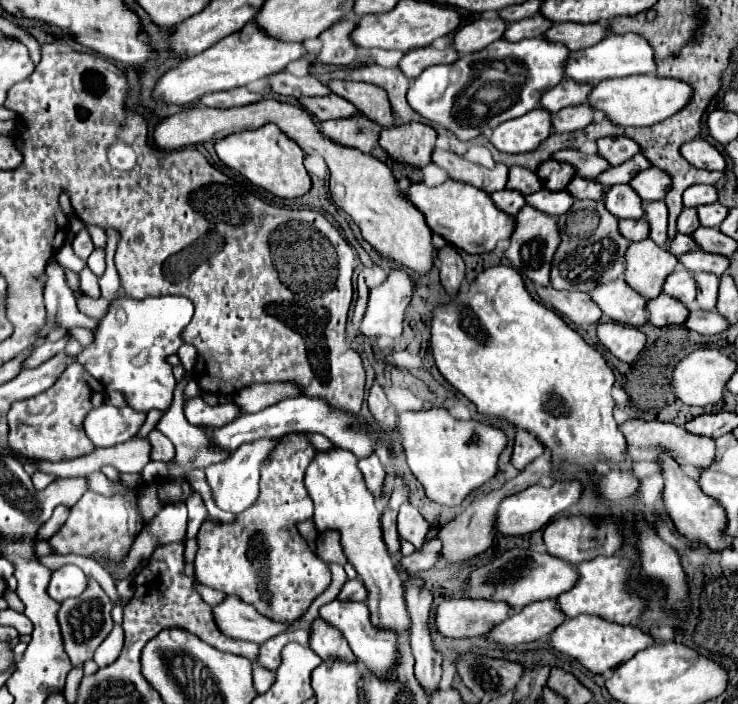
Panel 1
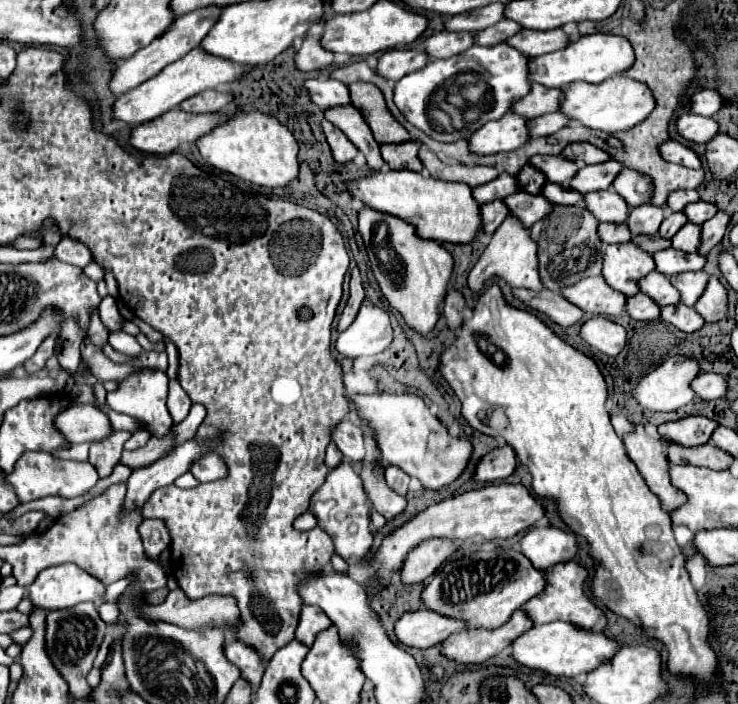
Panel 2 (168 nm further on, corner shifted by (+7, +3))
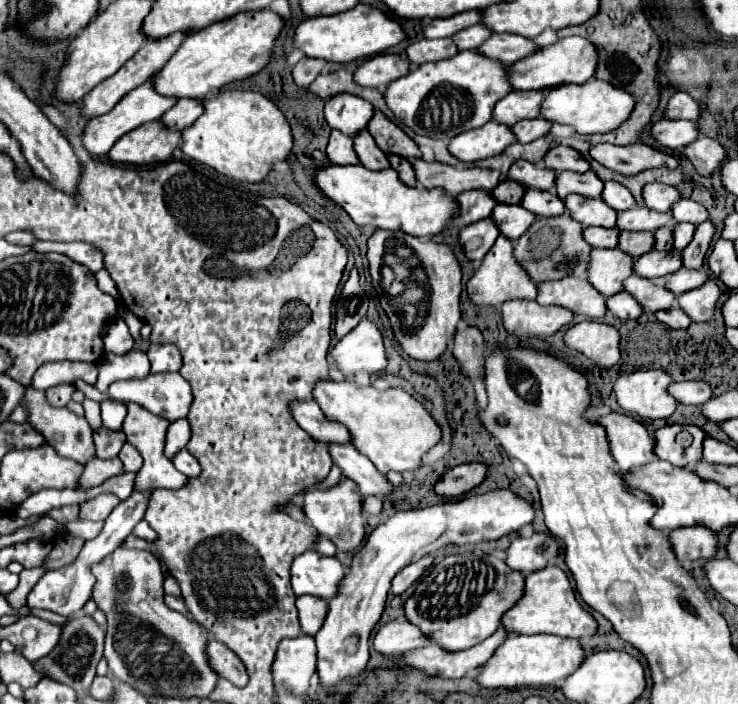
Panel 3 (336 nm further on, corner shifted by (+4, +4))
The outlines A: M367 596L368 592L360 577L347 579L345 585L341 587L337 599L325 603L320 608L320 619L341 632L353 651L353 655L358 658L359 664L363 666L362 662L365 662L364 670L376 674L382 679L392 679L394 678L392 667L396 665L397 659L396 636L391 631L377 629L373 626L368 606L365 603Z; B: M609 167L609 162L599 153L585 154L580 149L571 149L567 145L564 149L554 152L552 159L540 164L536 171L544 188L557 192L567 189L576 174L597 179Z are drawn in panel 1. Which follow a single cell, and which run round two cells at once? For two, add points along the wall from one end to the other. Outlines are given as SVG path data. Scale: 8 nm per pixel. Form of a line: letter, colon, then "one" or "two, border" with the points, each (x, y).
A: two, border (336, 599), (350, 600), (364, 602)
B: two, border (552, 159), (568, 162), (576, 173)

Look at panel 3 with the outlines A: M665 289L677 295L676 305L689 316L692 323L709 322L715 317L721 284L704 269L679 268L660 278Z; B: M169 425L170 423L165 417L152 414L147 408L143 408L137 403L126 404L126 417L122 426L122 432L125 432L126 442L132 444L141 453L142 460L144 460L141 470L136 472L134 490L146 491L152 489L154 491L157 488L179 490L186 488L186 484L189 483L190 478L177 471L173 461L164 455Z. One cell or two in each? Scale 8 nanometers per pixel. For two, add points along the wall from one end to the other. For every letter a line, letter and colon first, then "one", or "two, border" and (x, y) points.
A: two, border (709, 275), (698, 287), (677, 295)
B: one

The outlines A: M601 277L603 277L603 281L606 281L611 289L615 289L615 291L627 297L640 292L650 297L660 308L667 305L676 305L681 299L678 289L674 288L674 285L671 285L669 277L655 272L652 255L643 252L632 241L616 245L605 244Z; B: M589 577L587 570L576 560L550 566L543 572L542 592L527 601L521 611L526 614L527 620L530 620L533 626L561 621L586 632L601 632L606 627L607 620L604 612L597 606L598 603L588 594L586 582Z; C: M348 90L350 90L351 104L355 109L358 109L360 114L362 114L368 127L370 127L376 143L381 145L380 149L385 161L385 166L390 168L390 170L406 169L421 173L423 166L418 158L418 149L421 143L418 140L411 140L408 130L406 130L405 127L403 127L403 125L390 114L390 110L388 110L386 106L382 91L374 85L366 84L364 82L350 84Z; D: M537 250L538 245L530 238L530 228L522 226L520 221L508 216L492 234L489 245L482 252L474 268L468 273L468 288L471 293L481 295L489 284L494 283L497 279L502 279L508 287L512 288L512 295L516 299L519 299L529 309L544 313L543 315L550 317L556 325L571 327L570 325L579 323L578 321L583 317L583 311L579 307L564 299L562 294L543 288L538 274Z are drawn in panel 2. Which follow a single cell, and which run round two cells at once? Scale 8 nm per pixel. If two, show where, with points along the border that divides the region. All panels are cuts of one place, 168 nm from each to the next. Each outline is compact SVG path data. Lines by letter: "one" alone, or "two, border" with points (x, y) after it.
A: two, border (654, 271), (651, 270), (636, 282), (639, 291)
B: one
C: two, border (411, 140), (401, 143), (384, 143), (381, 146)
D: two, border (543, 288), (537, 291), (520, 287), (512, 289)

